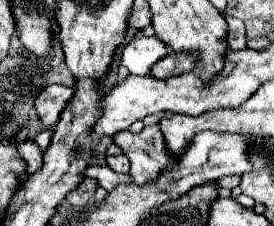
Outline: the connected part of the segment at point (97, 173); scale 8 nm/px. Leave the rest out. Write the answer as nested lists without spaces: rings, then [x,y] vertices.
[[[87,166],[85,172],[83,172],[83,176],[97,180],[97,184],[99,184],[101,188],[105,188],[105,190],[113,190],[117,184],[127,184],[127,182],[131,182],[131,180],[129,180],[129,174],[117,176],[115,172],[111,172],[109,166]]]

